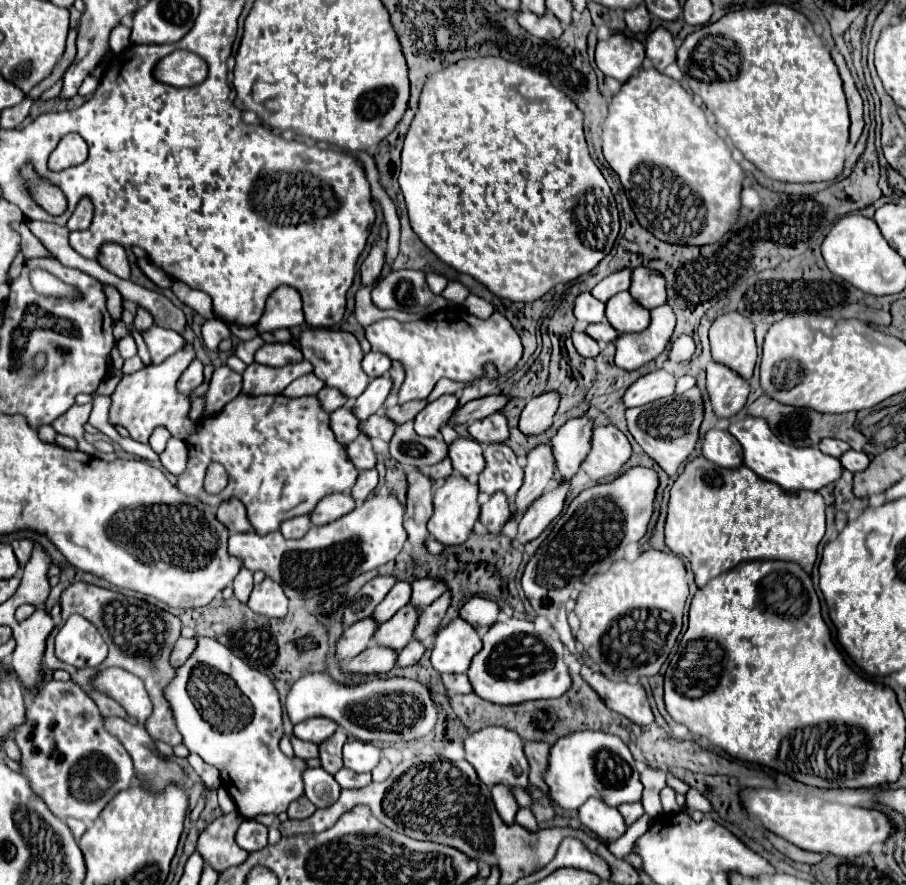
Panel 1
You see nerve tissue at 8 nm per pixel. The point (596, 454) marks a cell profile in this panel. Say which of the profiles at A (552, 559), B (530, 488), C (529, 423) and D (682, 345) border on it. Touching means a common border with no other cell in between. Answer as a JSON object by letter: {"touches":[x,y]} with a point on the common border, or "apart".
{"A":{"touches":[608,479]},"B":"apart","C":"apart","D":"apart"}

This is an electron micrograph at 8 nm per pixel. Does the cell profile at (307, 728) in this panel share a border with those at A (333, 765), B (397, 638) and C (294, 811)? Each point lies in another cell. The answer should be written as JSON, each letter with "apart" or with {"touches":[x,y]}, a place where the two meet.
{"A":{"touches":[329,736]},"B":"apart","C":"apart"}

